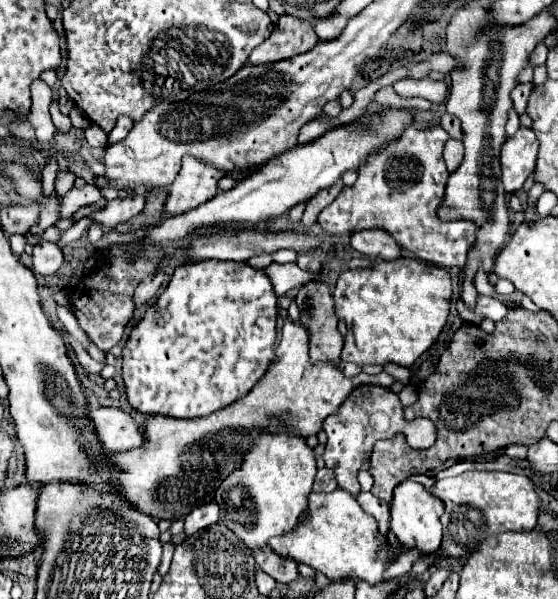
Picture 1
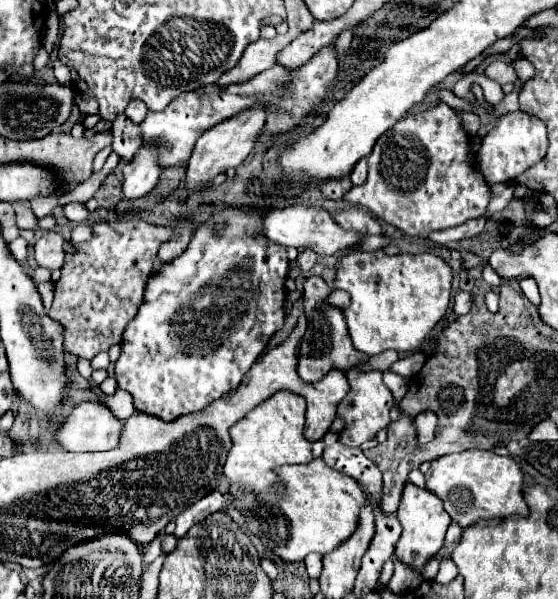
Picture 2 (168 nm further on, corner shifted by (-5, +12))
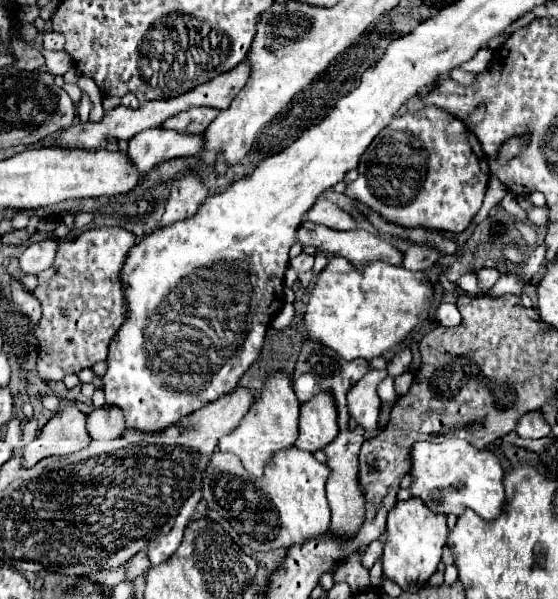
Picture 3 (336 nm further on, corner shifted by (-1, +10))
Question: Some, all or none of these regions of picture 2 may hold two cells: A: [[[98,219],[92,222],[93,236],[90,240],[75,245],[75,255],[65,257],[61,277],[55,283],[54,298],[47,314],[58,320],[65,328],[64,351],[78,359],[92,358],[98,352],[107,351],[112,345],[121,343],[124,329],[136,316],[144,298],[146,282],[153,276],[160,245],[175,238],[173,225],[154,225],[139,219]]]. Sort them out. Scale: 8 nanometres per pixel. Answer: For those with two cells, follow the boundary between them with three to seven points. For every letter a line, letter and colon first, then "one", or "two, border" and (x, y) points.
A: one

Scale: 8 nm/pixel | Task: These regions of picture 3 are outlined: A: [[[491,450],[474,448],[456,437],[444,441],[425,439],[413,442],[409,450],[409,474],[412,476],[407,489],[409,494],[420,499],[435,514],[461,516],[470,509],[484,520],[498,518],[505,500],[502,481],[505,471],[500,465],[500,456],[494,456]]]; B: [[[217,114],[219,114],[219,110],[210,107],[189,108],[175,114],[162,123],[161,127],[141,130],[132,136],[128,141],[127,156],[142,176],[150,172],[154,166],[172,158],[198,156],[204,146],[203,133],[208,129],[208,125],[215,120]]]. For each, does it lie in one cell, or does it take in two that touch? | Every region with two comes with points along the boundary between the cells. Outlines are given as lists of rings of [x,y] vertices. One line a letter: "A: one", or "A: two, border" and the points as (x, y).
A: one
B: two, border (161, 127), (174, 129), (180, 133), (202, 135)

